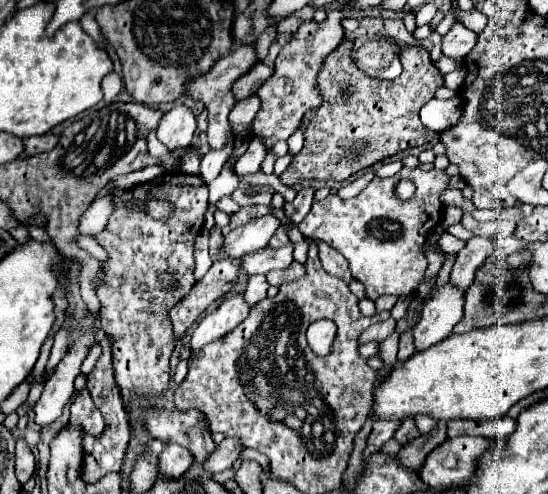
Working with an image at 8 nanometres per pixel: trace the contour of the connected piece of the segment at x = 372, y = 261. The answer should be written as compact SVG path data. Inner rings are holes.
M402 167L400 173L388 179L374 177L370 185L356 197L342 201L338 195L328 195L324 201L314 201L312 213L300 223L300 231L308 239L328 241L330 247L340 251L348 263L352 277L366 285L366 297L372 301L382 295L414 295L424 281L428 267L422 255L426 235L440 223L440 209L444 211L442 193L448 189L450 177L440 171L422 171L420 167ZM400 179L412 179L416 193L410 201L402 203L394 197L392 189Z

